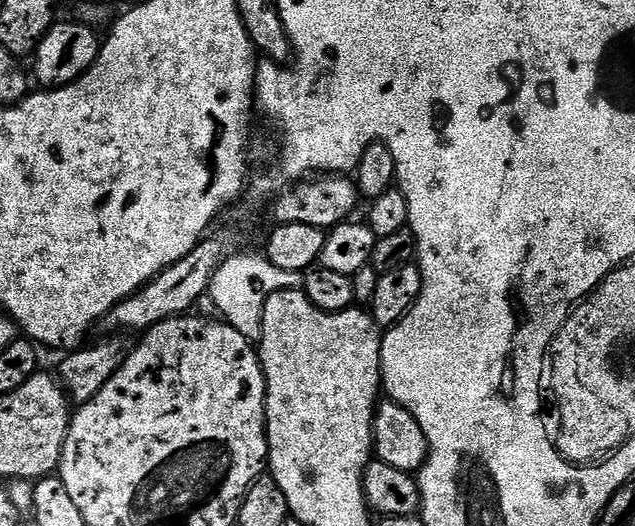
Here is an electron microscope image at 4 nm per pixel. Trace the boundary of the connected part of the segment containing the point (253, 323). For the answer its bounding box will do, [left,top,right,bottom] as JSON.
[210,250,302,341]

